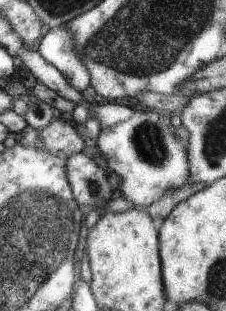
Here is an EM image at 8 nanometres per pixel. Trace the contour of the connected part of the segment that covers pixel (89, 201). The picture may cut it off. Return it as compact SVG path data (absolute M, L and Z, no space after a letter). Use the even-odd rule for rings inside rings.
M79 151L70 154L64 162L65 176L75 202L81 206L106 208L111 199L107 170Z

